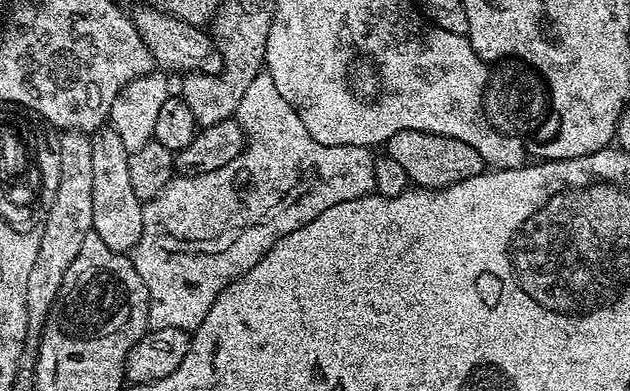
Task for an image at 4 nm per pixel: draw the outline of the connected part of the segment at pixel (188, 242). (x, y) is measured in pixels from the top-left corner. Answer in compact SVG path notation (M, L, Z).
M261 73L245 89L234 114L245 136L242 153L213 173L179 175L157 197L143 203L141 241L133 252L133 262L151 298L152 328L195 332L221 289L253 269L281 237L309 225L341 201L374 192L375 175L345 171L343 177L333 171L303 171L303 157L297 153L295 141L285 141L285 111L290 108L277 93L273 77Z

